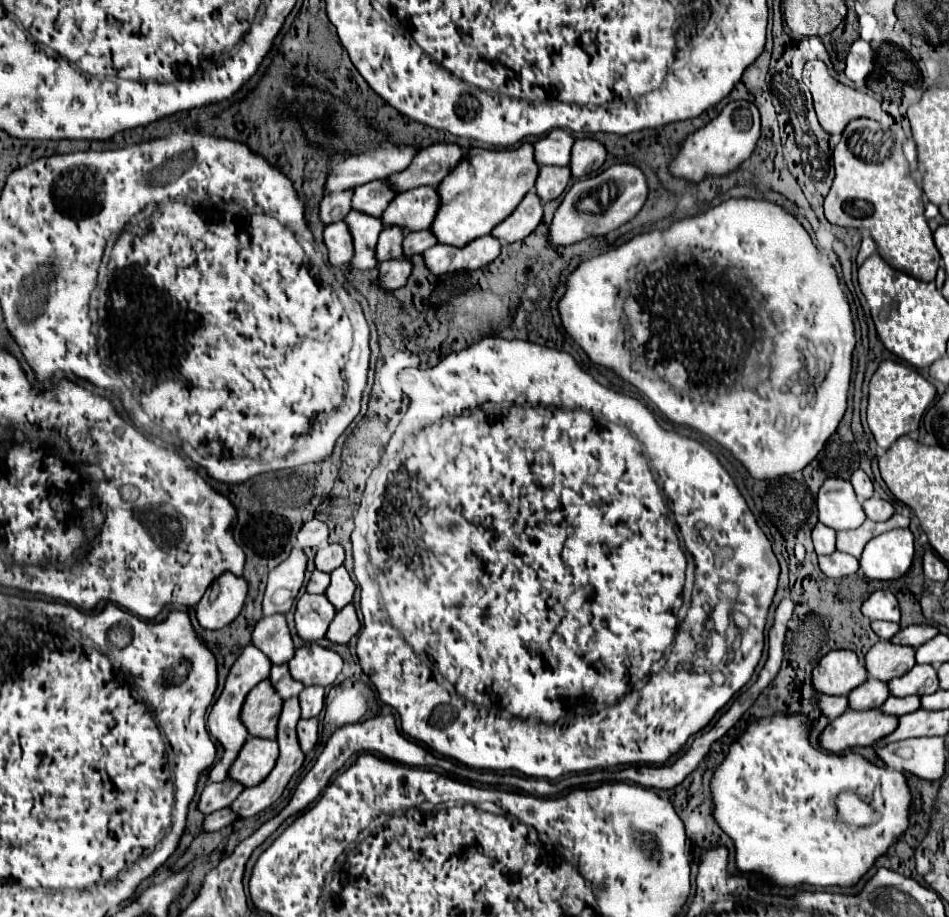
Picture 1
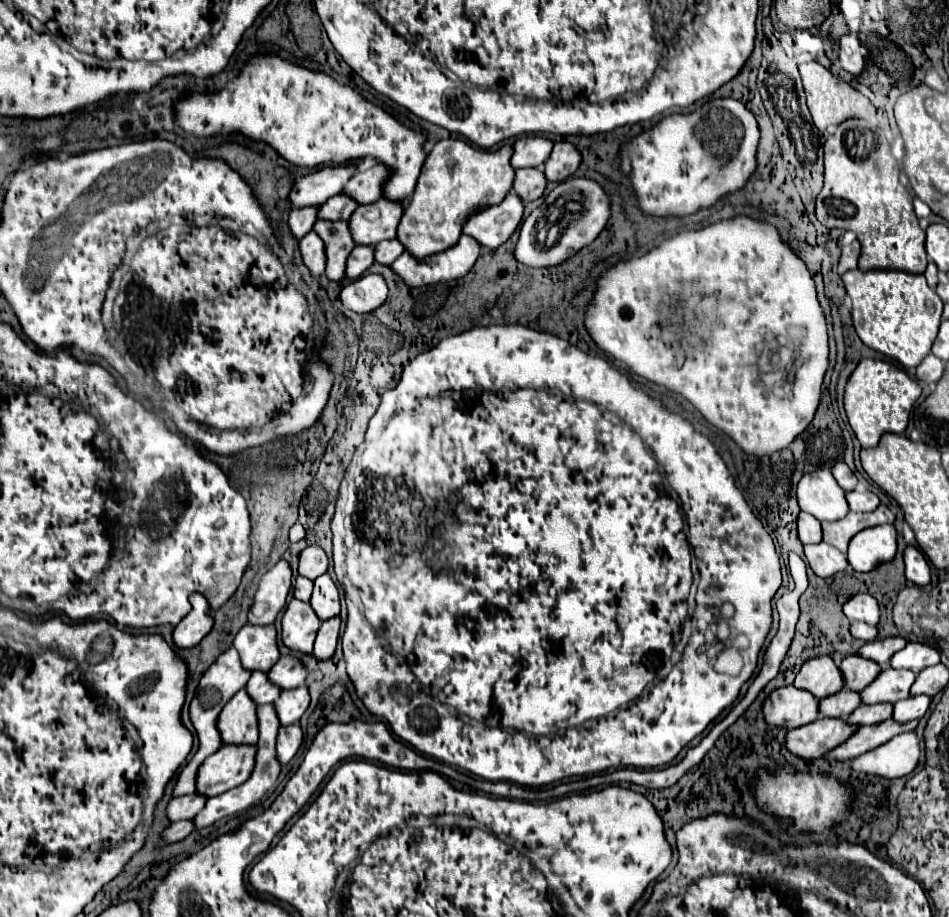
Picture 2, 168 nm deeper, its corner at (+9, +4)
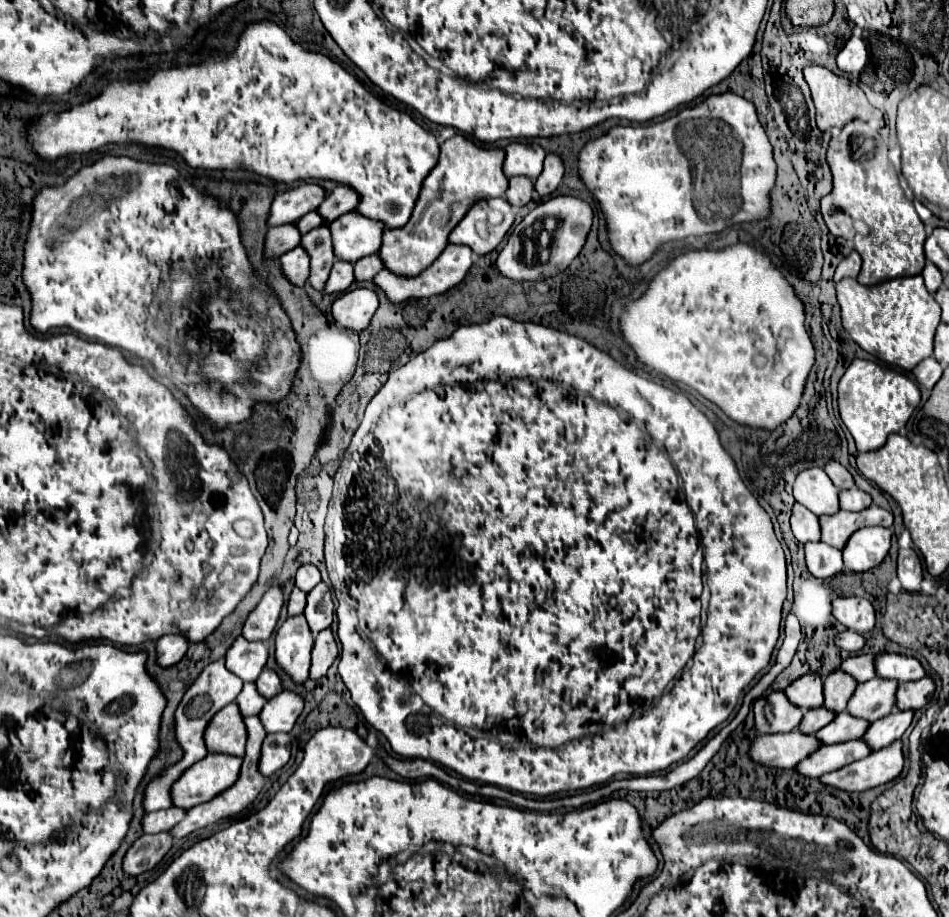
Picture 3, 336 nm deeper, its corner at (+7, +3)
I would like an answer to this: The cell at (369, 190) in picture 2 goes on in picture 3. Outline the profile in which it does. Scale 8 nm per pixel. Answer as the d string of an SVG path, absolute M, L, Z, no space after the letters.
M337 186L329 198L325 198L325 202L317 208L317 212L325 218L325 222L333 222L335 218L351 212L357 208L357 202L361 200L361 196L351 188L351 186Z

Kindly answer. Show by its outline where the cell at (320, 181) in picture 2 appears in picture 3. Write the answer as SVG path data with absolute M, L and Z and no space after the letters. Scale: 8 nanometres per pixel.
M299 184L295 188L289 188L273 200L271 214L269 214L269 226L289 224L303 218L307 212L317 210L321 202L325 200L327 192L319 184Z

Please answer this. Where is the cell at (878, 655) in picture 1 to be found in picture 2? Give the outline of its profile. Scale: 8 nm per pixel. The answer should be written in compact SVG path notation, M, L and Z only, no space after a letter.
M849 655L839 663L839 671L843 675L843 687L851 691L863 691L873 677L879 675L879 665L875 661L863 661L863 657Z

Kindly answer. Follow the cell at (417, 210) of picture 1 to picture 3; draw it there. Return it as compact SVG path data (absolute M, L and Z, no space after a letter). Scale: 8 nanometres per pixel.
M349 212L333 220L329 224L329 230L333 236L335 254L343 260L357 262L359 258L375 254L379 250L385 224L377 220L369 220L359 212Z

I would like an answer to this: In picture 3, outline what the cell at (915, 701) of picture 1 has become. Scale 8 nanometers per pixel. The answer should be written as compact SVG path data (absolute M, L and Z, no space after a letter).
M843 710L841 714L835 716L835 720L831 724L827 724L825 728L821 728L817 732L817 738L823 744L841 744L841 742L861 738L865 734L867 726L869 726L869 722L861 722L861 718L853 718L847 710Z

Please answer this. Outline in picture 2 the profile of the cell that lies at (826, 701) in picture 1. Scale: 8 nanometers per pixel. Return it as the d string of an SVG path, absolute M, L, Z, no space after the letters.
M779 687L763 701L763 715L769 725L795 729L817 719L819 701L811 693L789 687Z

